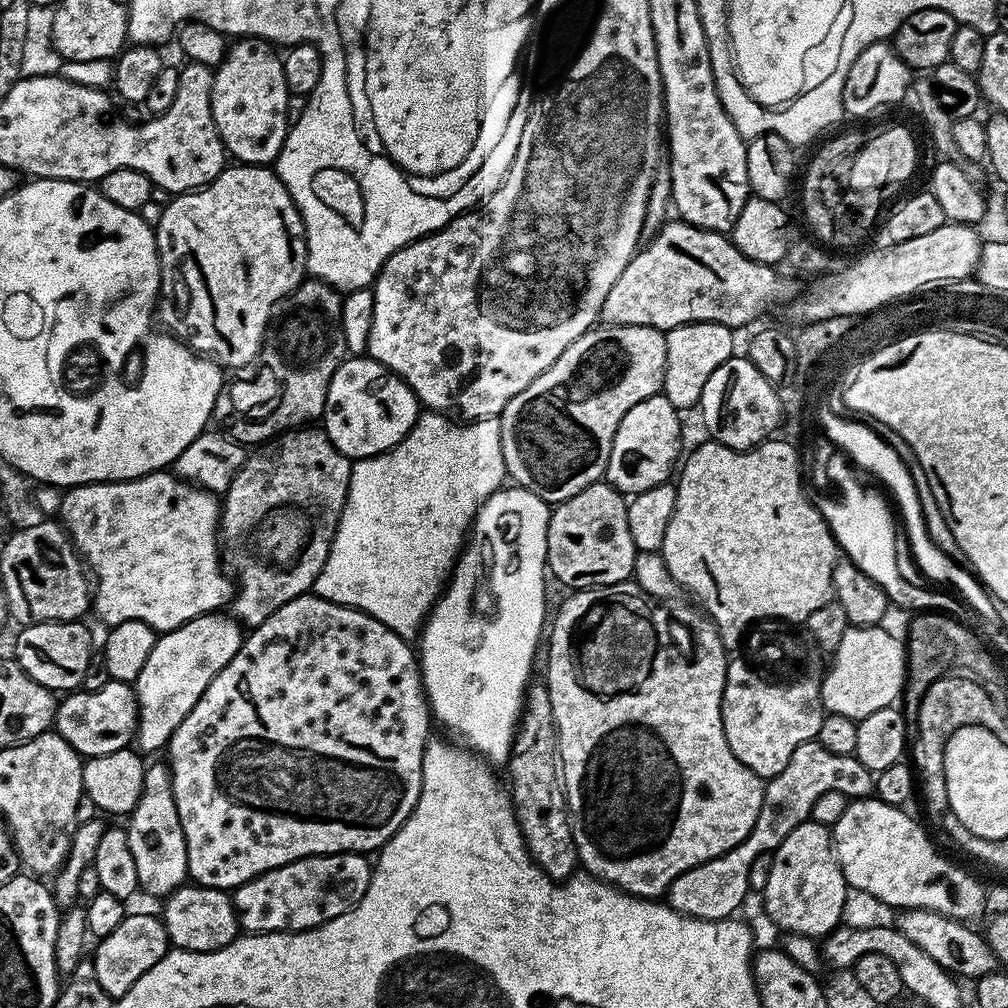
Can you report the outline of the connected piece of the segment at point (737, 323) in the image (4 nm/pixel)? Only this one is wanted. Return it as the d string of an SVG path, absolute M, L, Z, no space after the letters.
M683 222L665 223L664 227L651 237L637 251L622 270L618 282L614 282L606 302L602 302L600 320L604 324L618 326L650 326L667 330L680 324L694 322L718 322L722 326L739 330L743 324L756 320L771 304L791 301L797 295L798 287L788 276L783 276L771 264L759 264L739 252L731 239L723 232L708 232Z

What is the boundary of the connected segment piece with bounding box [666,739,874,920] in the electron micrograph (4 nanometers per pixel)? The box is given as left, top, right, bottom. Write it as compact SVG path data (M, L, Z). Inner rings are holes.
M815 739L802 742L802 746L798 746L798 750L790 754L786 770L765 783L762 810L758 810L758 818L750 834L746 834L746 838L742 838L742 842L738 842L738 846L734 846L726 854L694 866L686 870L686 874L678 874L666 893L668 907L699 920L726 920L735 917L739 913L736 911L743 906L744 899L750 896L748 883L754 858L758 858L758 854L775 852L786 834L794 830L794 826L811 817L814 802L818 802L818 798L822 798L822 794L830 790L838 790L849 798L871 797L874 792L874 773L866 770L866 766L858 762L855 754L830 754L830 750L826 750L826 746Z

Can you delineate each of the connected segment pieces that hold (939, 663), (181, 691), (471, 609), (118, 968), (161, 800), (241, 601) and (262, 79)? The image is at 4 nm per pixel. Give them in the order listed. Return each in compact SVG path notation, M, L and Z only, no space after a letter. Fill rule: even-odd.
M929 611L913 615L908 622L904 690L898 704L906 722L906 738L909 742L914 742L918 738L918 710L922 706L926 690L930 690L934 682L938 682L953 670L967 670L992 690L997 690L996 688L1004 684L1004 676L1000 673L995 658L980 645L979 638L970 629L963 628L956 618Z
M219 611L199 616L174 630L157 635L154 650L142 666L142 674L134 681L140 717L136 723L135 743L144 754L165 747L178 730L182 718L194 710L198 698L210 686L215 676L238 654L242 643L242 628L231 615Z
M519 486L500 487L494 495L486 498L486 502L472 519L472 527L468 533L466 547L461 551L460 559L452 570L451 577L440 594L440 599L428 613L423 628L418 633L418 659L420 661L420 677L424 683L424 695L428 698L430 716L449 732L449 737L455 738L470 752L479 754L489 765L503 765L512 751L512 739L516 737L516 730L520 722L520 713L524 710L524 694L533 679L532 663L536 660L536 647L541 647L542 637L546 632L546 616L544 620L544 576L548 563L548 518L550 506L538 494Z
M136 912L125 915L122 922L110 934L99 937L96 953L90 956L94 966L94 974L98 974L98 982L102 990L114 998L127 994L130 986L142 978L151 968L170 951L168 935L163 919L159 915L151 916L148 912Z
M149 763L145 767L142 794L127 817L126 831L130 854L134 854L134 866L138 869L138 882L143 891L167 898L189 879L186 838L182 834L182 822L174 802L172 773L167 763Z
M301 426L295 430L282 432L280 435L274 436L271 440L259 445L259 447L247 457L243 466L237 470L227 491L224 492L222 496L218 540L222 545L223 563L226 565L227 571L231 573L235 583L238 585L238 595L231 601L230 612L241 625L247 626L249 629L257 628L262 622L266 622L266 618L270 618L270 614L274 614L274 610L286 606L286 602L290 602L294 598L305 595L305 593L315 585L318 574L322 570L322 566L330 554L332 539L334 538L336 527L340 521L340 515L344 509L352 466L353 461L349 459L349 457L341 454L341 452L334 447L330 442L330 438L323 430L316 426Z
M240 38L229 47L224 61L212 74L212 117L229 157L241 164L268 166L279 156L284 139L288 136L288 98L286 74L282 74L283 59L276 56L277 49L267 40L259 38Z

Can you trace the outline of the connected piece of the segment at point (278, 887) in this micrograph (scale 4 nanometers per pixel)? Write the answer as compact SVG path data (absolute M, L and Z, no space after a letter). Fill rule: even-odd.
M359 852L307 856L286 866L271 868L231 893L236 921L248 934L307 932L350 911L366 894L372 869L369 857Z

